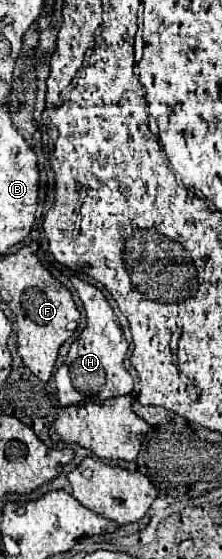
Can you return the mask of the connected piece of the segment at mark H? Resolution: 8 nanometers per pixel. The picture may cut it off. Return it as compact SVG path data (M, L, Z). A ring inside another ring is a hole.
M72 277L70 281L84 303L86 329L82 331L80 339L76 343L72 343L66 361L60 365L60 369L54 375L60 405L68 407L68 405L80 405L86 401L106 401L116 395L132 393L134 379L124 369L128 341L118 325L118 317L114 315L110 303L106 301L106 297L102 295L102 291L98 287L86 283L78 277ZM88 397L96 397L96 399L88 399Z

